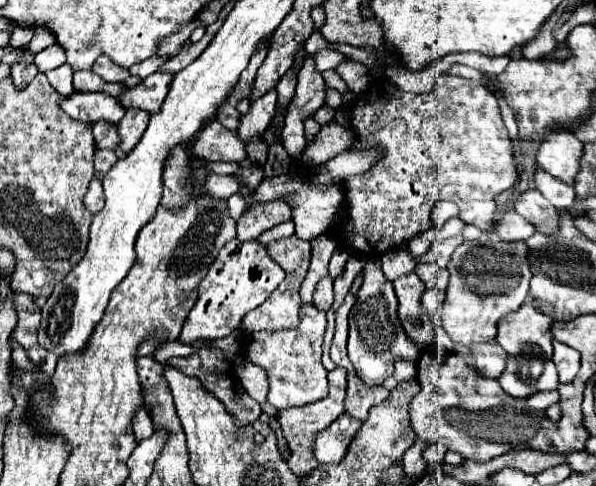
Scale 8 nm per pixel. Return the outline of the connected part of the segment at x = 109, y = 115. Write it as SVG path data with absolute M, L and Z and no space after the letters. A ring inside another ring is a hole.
M78 92L66 98L60 106L70 118L76 118L90 126L98 120L106 120L112 126L118 126L118 122L124 118L124 110L122 106L118 106L118 100L104 92Z

